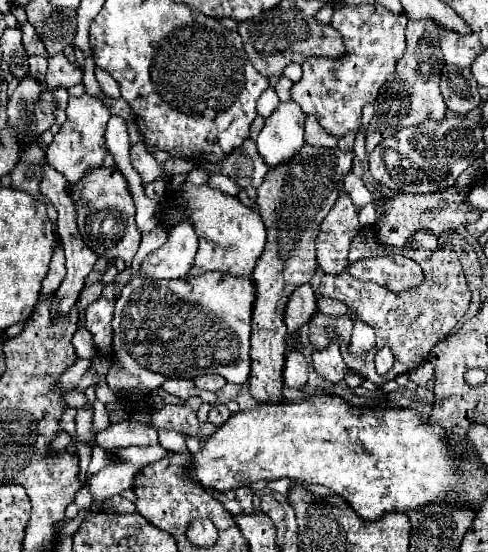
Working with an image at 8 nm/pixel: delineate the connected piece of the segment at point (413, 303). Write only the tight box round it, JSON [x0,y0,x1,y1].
[308,245,472,385]

